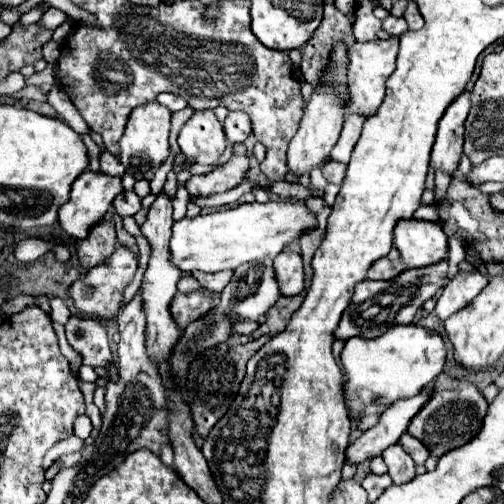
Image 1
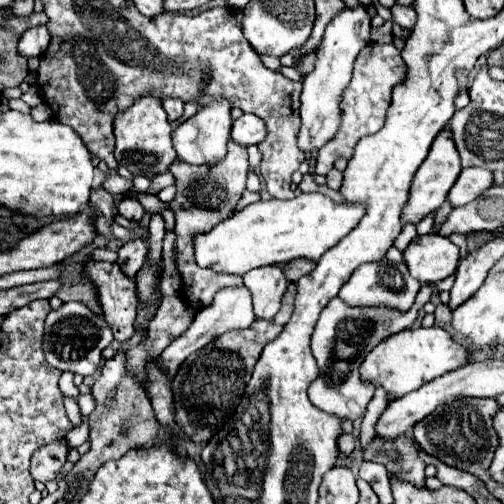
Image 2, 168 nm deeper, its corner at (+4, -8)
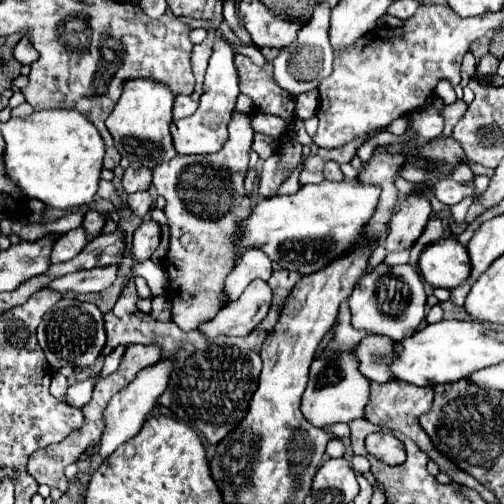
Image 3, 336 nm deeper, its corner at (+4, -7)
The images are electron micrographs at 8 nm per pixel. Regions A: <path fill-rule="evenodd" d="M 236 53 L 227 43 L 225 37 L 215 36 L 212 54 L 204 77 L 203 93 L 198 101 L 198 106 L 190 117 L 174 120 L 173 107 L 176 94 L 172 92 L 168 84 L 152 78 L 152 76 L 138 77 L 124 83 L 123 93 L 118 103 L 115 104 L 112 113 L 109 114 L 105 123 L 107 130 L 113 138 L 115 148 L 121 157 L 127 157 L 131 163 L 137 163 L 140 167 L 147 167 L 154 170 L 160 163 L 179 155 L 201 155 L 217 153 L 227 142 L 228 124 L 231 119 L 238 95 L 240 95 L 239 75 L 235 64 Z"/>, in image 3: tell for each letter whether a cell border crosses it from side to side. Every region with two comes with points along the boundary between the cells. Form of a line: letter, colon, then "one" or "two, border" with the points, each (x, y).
A: two, border (174, 120), (169, 125), (169, 131), (172, 145), (178, 153)

